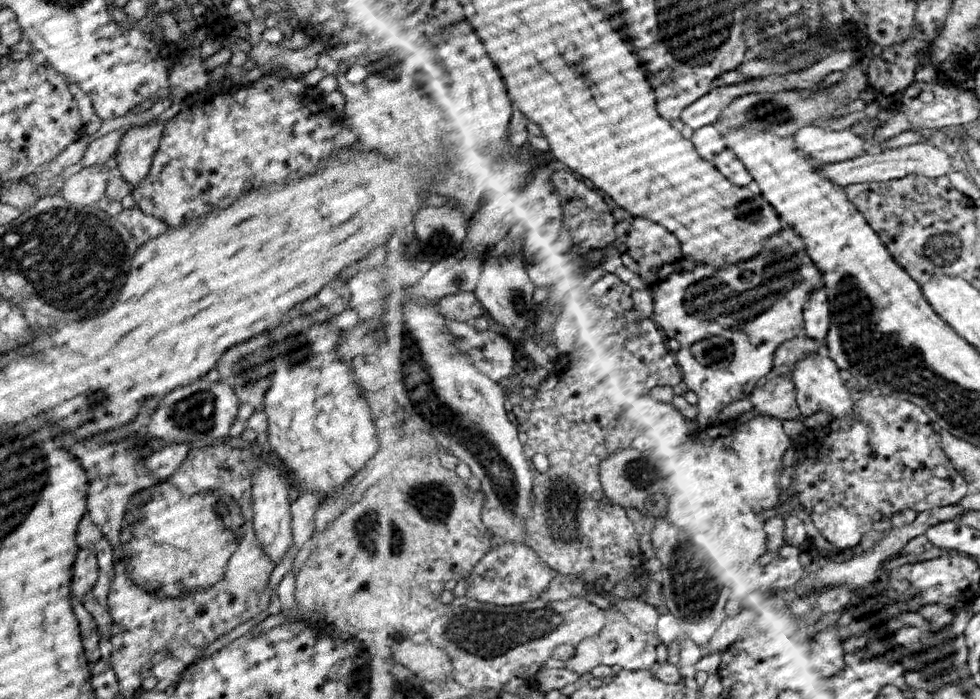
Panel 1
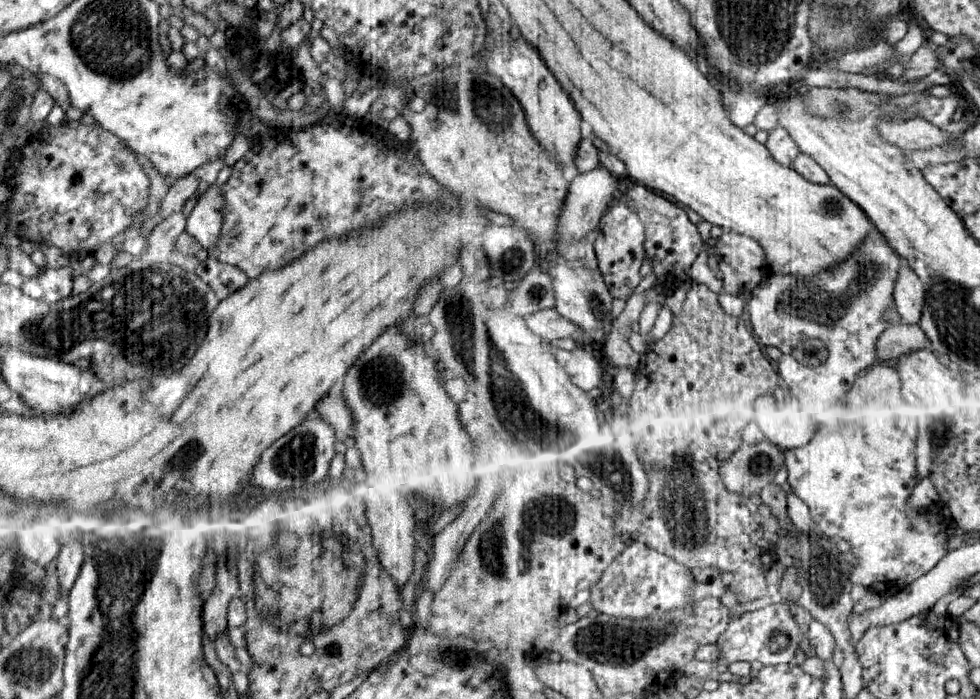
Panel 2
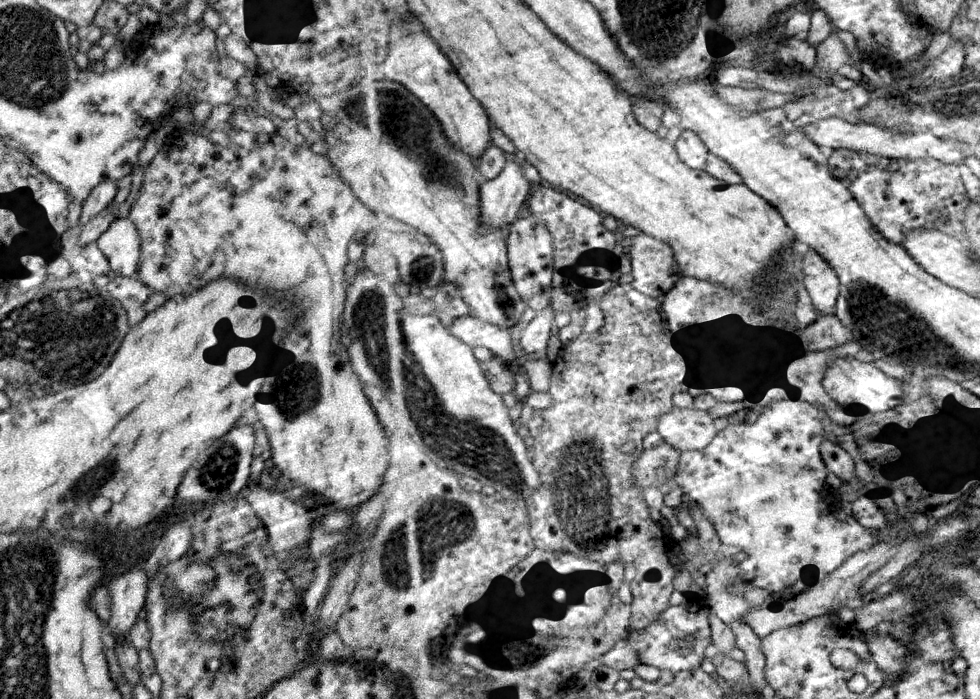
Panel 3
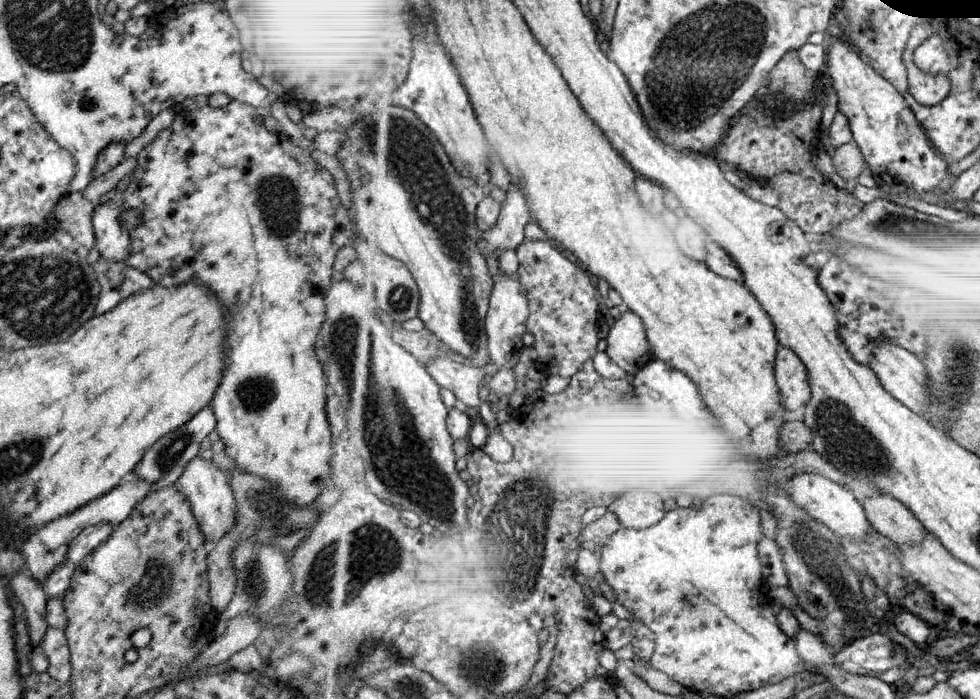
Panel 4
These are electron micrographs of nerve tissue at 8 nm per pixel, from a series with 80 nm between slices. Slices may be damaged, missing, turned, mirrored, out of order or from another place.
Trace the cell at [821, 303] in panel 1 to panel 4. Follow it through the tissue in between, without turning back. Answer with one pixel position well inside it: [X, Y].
[792, 374]

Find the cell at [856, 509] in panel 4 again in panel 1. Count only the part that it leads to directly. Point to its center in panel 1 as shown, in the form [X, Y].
[820, 388]

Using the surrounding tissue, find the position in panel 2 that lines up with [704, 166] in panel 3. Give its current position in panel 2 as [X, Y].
[794, 167]

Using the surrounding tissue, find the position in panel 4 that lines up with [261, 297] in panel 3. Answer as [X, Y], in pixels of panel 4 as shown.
[239, 296]

